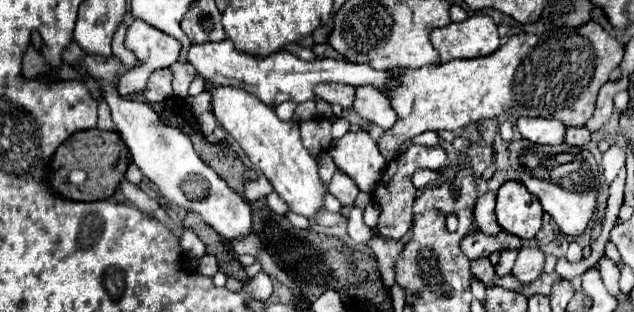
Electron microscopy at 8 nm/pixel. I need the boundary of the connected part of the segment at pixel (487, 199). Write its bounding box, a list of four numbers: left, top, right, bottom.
[474,192,502,236]

